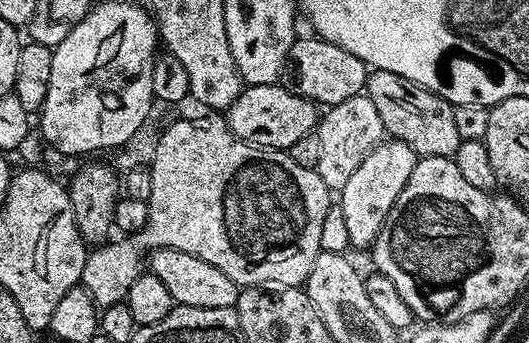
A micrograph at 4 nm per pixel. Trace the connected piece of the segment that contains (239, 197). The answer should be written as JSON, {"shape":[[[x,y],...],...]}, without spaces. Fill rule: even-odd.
{"shape":[[[207,114],[204,120],[175,120],[171,125],[168,123],[158,133],[155,140],[156,153],[153,154],[149,165],[153,178],[153,190],[149,190],[149,198],[146,201],[149,218],[145,222],[145,226],[140,232],[133,232],[126,238],[119,238],[123,240],[116,240],[115,238],[110,242],[92,247],[87,254],[81,286],[100,309],[126,301],[127,291],[141,273],[145,264],[145,257],[157,248],[172,248],[193,254],[197,258],[201,258],[201,262],[209,262],[209,266],[217,266],[217,270],[223,271],[227,277],[233,278],[233,282],[240,286],[299,286],[306,281],[309,270],[313,270],[313,262],[321,251],[321,226],[325,222],[325,214],[333,206],[333,192],[325,186],[324,182],[321,182],[319,173],[314,168],[297,166],[297,162],[293,162],[290,151],[278,148],[262,148],[256,144],[245,142],[232,134],[227,126],[226,119],[219,117],[218,120],[215,116],[218,115]]]}

